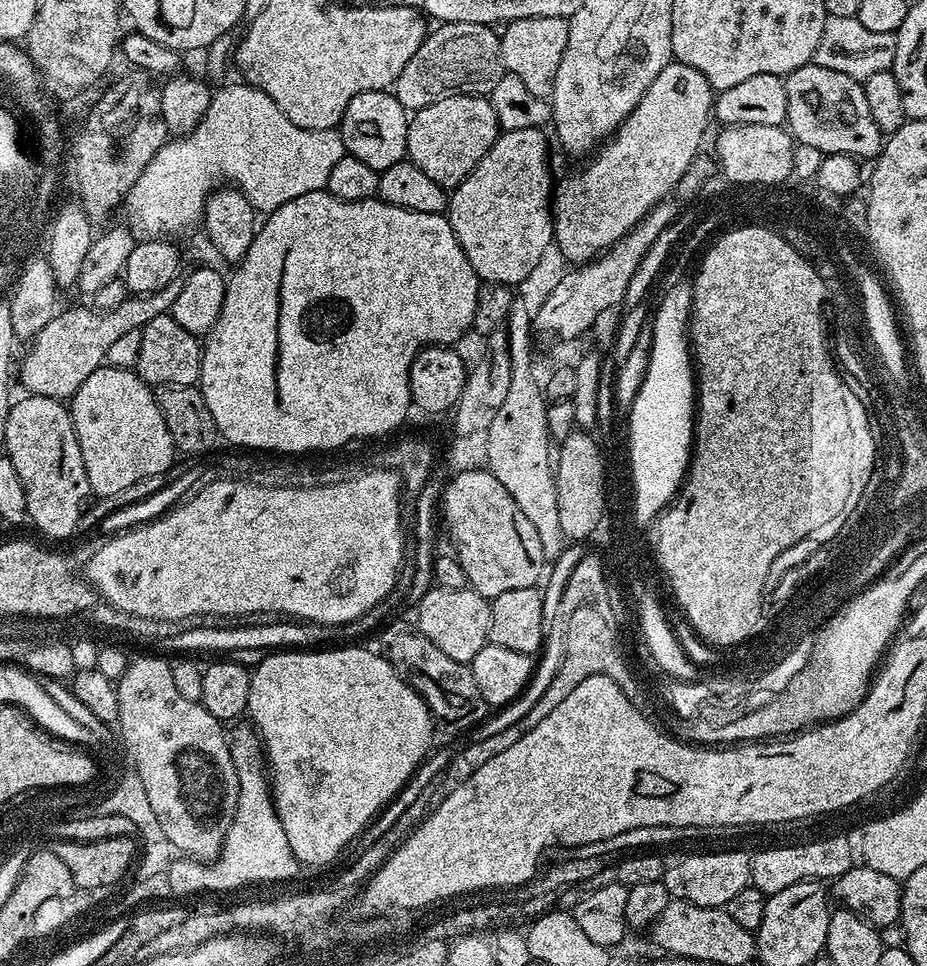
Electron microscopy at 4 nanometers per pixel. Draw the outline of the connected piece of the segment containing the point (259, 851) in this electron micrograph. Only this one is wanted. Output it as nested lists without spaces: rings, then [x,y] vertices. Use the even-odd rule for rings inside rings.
[[[255,727],[240,728],[231,733],[230,747],[232,761],[238,774],[238,806],[234,822],[224,839],[224,845],[216,859],[201,862],[191,858],[173,859],[167,872],[173,895],[179,896],[194,892],[232,892],[247,884],[272,884],[275,880],[292,880],[302,871],[302,865],[290,850],[282,822],[272,803],[270,777],[266,771],[264,746]]]

